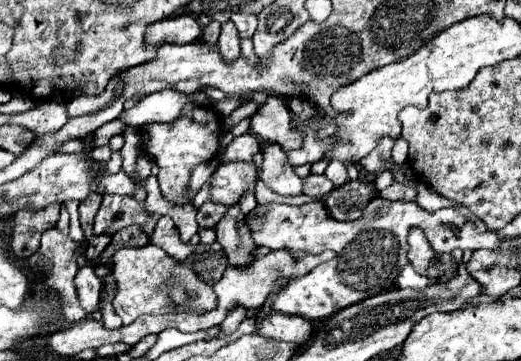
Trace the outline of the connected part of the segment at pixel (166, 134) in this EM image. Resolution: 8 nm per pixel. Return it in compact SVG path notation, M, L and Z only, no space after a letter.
M188 105L184 113L172 121L172 123L148 123L140 127L142 131L142 151L154 159L154 163L160 167L158 181L162 195L172 201L176 195L180 195L186 189L186 183L190 179L190 171L204 161L210 161L216 155L218 149L218 137L220 137L220 119L218 113L210 107L200 105Z

